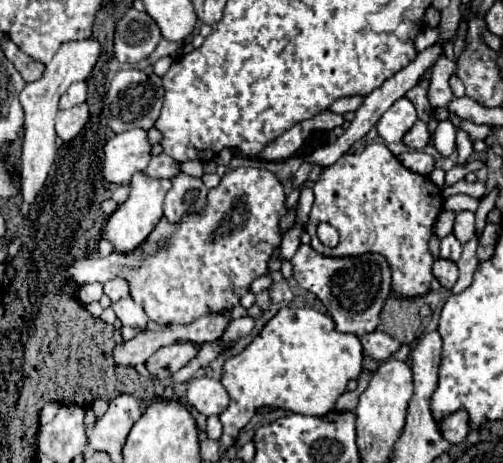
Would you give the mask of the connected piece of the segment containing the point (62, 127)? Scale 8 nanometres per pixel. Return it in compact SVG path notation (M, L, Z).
M87 103L75 105L71 109L65 109L65 111L57 113L55 131L57 131L57 135L63 141L71 141L83 131L87 121L89 121L89 107L87 107Z

